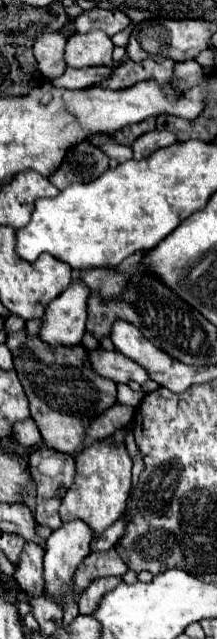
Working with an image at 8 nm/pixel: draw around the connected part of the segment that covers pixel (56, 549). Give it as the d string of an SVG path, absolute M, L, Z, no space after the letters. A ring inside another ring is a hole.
M71 521L71 523L63 523L57 531L53 531L45 543L45 569L43 569L43 577L45 577L45 595L49 599L53 599L59 607L63 607L63 593L69 589L73 593L75 603L79 603L81 599L81 591L75 589L73 575L83 559L90 554L91 539L93 533L91 529L81 523L81 521Z

